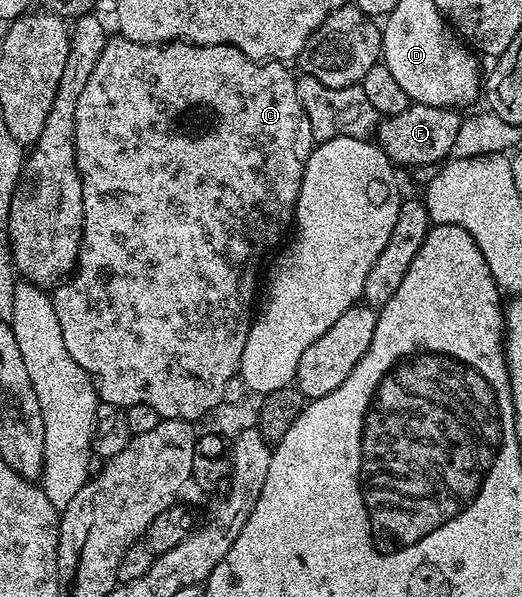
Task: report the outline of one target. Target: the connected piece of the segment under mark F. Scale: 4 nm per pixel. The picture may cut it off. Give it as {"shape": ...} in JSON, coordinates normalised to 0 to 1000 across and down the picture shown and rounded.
{"shape":[[[789,173],[768,193],[734,196],[722,218],[722,241],[759,278],[833,280],[866,261],[875,219],[889,198],[870,181]]]}

